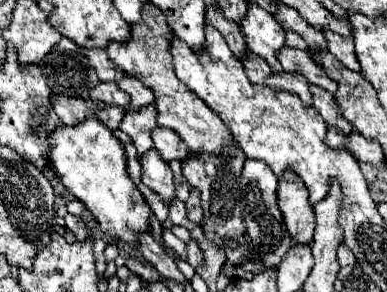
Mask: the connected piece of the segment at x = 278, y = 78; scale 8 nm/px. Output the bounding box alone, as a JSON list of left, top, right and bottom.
[265,73,311,107]

